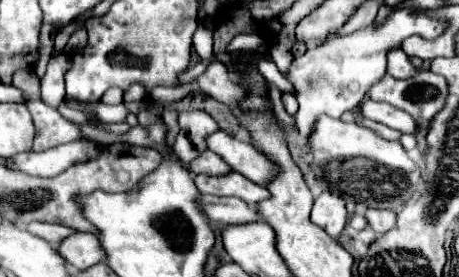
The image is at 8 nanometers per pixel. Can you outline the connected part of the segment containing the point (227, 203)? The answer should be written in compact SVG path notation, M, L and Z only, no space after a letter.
M200 195L198 207L202 213L210 219L211 225L221 231L226 225L245 224L248 221L256 221L258 213L248 203L236 199L236 197L216 197L216 195Z

